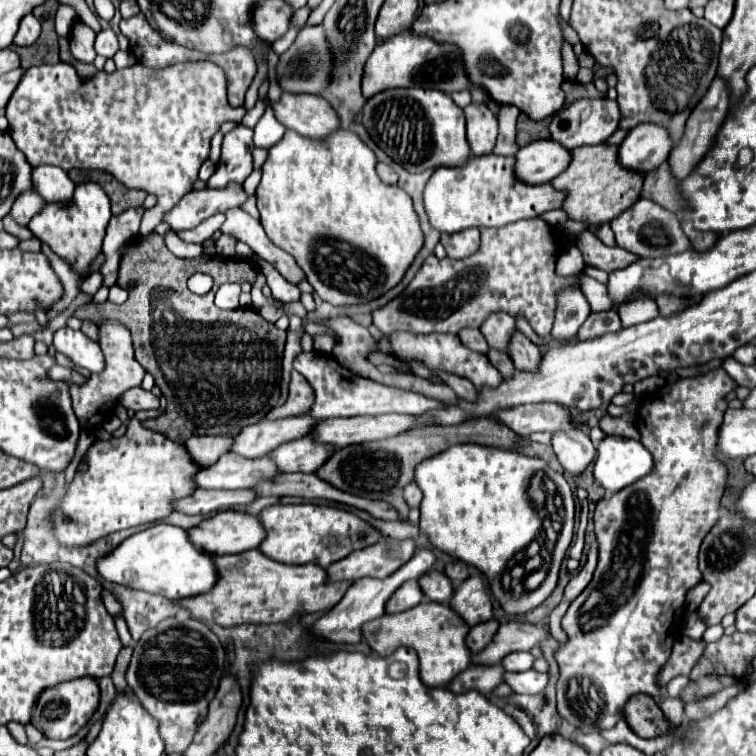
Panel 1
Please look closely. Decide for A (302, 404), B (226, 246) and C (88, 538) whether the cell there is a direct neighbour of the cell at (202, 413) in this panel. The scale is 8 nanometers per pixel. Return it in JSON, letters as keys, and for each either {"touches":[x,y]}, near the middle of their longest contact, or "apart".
{"A":{"touches":[268,411]},"B":{"touches":[226,257]},"C":{"touches":[160,433]}}

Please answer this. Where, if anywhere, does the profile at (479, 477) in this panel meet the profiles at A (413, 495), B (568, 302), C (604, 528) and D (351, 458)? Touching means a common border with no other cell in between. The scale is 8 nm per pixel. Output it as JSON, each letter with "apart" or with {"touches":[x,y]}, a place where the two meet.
{"A":{"touches":[420,490]},"B":"apart","C":"apart","D":{"touches":[457,444]}}

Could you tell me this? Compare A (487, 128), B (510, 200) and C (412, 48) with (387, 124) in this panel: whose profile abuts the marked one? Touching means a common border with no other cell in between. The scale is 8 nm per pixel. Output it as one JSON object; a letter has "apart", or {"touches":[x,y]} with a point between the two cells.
{"A":{"touches":[465,132]},"B":{"touches":[456,165]},"C":{"touches":[408,87]}}

